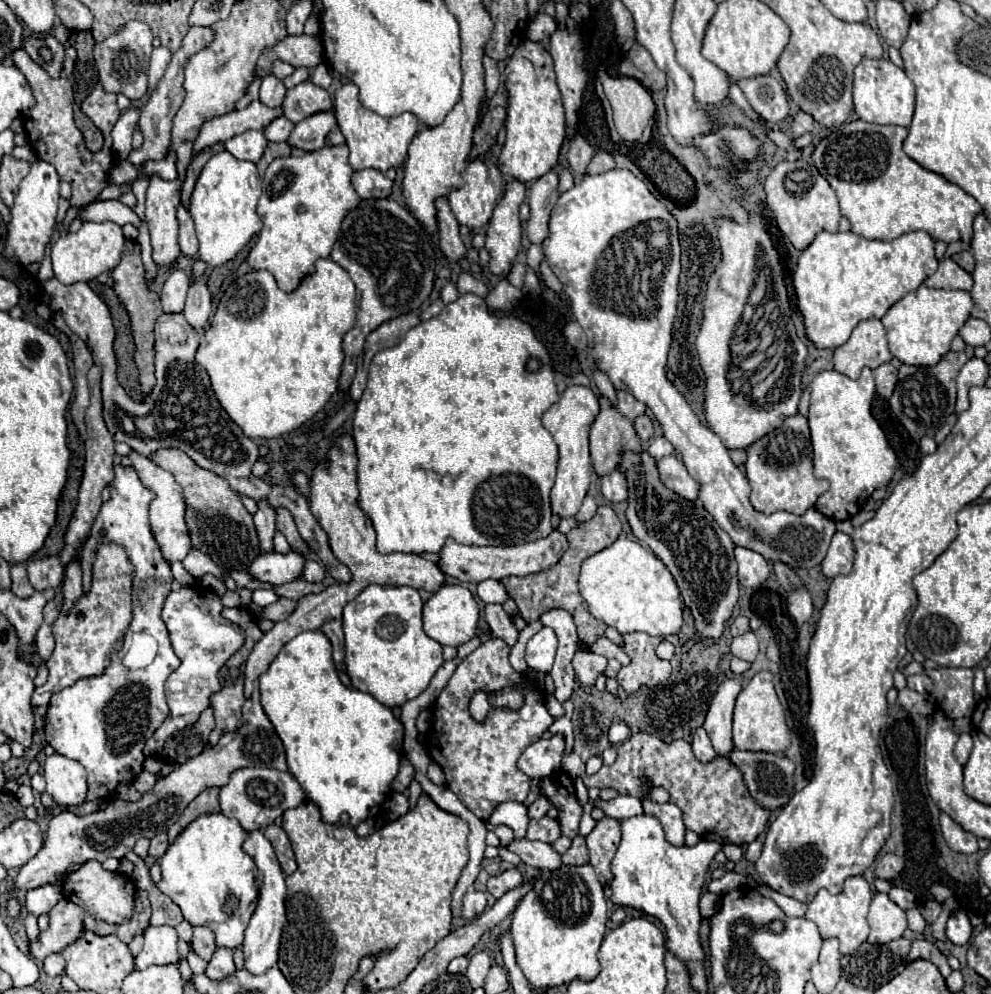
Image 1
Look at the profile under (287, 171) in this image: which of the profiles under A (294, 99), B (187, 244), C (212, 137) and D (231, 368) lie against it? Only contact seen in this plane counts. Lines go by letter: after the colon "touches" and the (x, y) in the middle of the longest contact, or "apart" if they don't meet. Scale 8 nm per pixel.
A: apart
B: apart
C: apart
D: touches (299, 283)

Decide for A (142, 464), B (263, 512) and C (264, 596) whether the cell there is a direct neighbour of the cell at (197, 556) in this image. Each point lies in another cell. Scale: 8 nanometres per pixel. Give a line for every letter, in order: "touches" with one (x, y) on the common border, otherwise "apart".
A: touches (186, 554)
B: apart
C: apart

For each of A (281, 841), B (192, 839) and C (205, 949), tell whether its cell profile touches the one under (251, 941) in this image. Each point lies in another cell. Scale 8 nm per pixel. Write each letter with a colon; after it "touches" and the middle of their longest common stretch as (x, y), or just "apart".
A: touches (274, 851)
B: touches (256, 885)
C: apart

